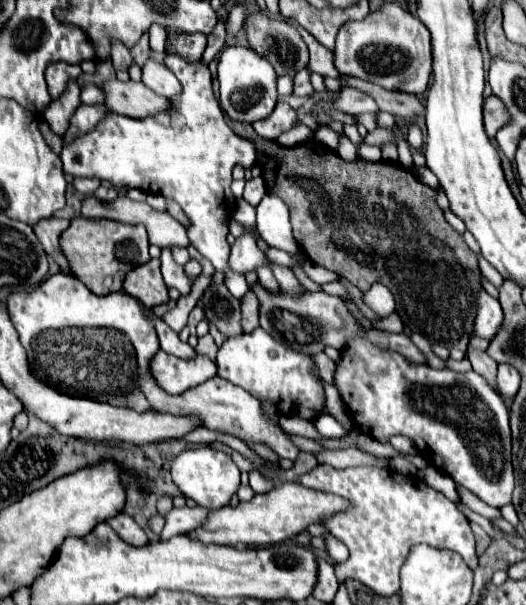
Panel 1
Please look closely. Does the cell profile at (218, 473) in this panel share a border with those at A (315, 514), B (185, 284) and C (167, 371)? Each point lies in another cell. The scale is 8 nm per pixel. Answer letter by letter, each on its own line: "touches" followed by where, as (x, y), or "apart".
A: touches (220, 507)
B: apart
C: apart

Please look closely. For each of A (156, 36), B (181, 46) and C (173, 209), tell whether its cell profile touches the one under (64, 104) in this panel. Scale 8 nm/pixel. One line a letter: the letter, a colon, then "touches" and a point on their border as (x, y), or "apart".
A: apart
B: apart
C: apart

